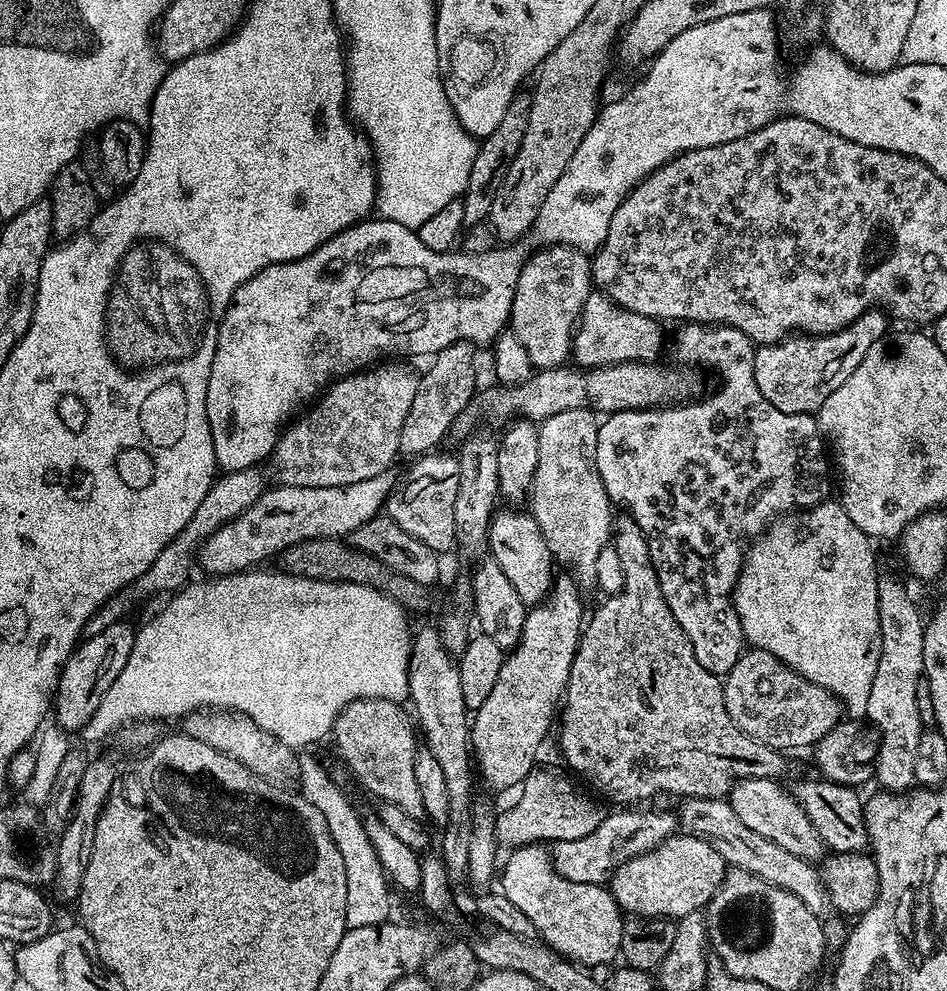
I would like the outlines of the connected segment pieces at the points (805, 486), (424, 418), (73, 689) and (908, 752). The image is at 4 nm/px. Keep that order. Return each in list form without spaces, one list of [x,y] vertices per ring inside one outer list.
[[[685,323],[677,328],[677,361],[684,366],[713,368],[721,380],[720,389],[691,402],[605,415],[598,430],[596,469],[613,505],[621,504],[621,509],[642,526],[646,546],[650,546],[650,562],[658,570],[662,598],[678,618],[678,626],[686,630],[686,638],[694,646],[694,658],[710,674],[723,678],[746,651],[742,622],[732,604],[732,589],[744,566],[744,539],[759,537],[781,514],[807,510],[829,499],[830,456],[815,415],[786,414],[766,402],[758,382],[754,382],[757,345],[742,330],[729,324]]]
[[[459,340],[450,346],[446,346],[441,352],[431,357],[428,369],[424,376],[419,377],[420,385],[414,394],[414,402],[410,402],[410,414],[406,414],[406,423],[402,426],[402,438],[400,439],[400,452],[416,452],[412,454],[428,454],[444,440],[444,435],[452,428],[452,423],[463,414],[476,392],[476,352],[477,349],[466,340]]]
[[[121,622],[114,626],[106,626],[102,634],[89,636],[69,656],[60,671],[60,681],[54,697],[54,720],[59,727],[69,734],[79,733],[94,718],[94,710],[98,710],[98,702],[102,702],[102,694],[110,690],[110,685],[118,674],[122,674],[122,666],[126,666],[126,658],[130,658],[130,650],[134,650],[136,628]]]
[[[881,571],[876,577],[878,582],[878,622],[880,623],[880,633],[882,634],[882,654],[878,658],[878,670],[874,674],[874,683],[870,686],[870,702],[866,702],[866,710],[868,711],[867,719],[870,721],[873,728],[880,733],[880,749],[876,755],[876,771],[874,780],[881,789],[887,790],[893,794],[904,794],[916,784],[914,778],[914,758],[918,755],[918,738],[922,731],[918,716],[917,707],[917,687],[918,682],[924,679],[924,625],[925,617],[920,617],[920,608],[912,601],[912,596],[908,593],[908,588],[895,576],[892,572]]]

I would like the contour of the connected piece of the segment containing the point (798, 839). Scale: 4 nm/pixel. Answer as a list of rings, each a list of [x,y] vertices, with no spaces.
[[[750,778],[738,780],[726,799],[728,805],[738,814],[738,818],[750,830],[762,834],[762,838],[770,838],[770,842],[778,842],[782,850],[790,850],[790,854],[798,854],[798,858],[809,862],[816,862],[825,855],[826,849],[818,830],[806,818],[806,810],[798,806],[787,787],[780,785],[779,779]]]

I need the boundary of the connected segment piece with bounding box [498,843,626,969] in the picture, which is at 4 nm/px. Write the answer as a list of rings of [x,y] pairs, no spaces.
[[[539,843],[513,848],[507,855],[508,861],[505,864],[503,861],[498,876],[499,891],[534,922],[537,937],[548,948],[573,964],[589,969],[599,964],[611,965],[611,960],[620,956],[626,916],[605,885],[562,878],[552,865],[549,849]]]

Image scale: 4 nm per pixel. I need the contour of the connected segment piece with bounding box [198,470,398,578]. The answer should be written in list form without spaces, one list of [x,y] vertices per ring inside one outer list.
[[[389,470],[374,478],[366,478],[366,482],[354,482],[350,486],[290,486],[280,484],[276,488],[269,487],[247,508],[242,515],[229,524],[224,524],[210,538],[206,538],[198,553],[199,567],[208,571],[209,577],[232,576],[235,572],[247,572],[255,569],[255,564],[268,560],[271,556],[279,557],[288,547],[306,539],[334,539],[351,537],[362,522],[370,522],[370,518],[381,515],[385,511],[388,497],[397,487],[395,471]]]

